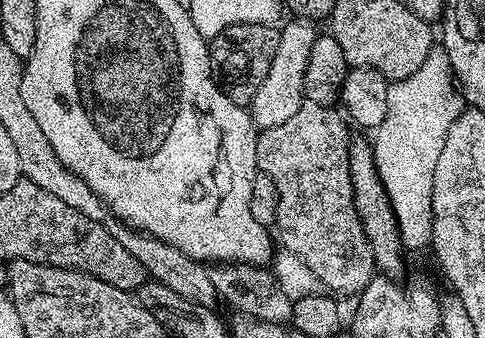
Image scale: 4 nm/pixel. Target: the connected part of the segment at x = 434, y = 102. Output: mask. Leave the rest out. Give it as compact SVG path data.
M441 47L430 50L416 75L408 75L408 79L390 85L388 115L384 115L384 123L373 134L372 144L378 174L400 227L403 250L422 249L425 245L427 248L432 242L432 179L436 159L440 159L448 129L456 123L463 108L452 63Z

